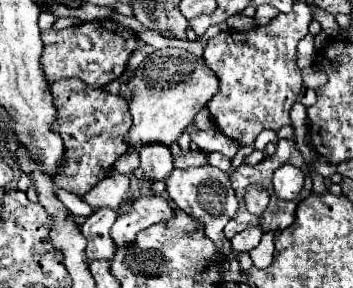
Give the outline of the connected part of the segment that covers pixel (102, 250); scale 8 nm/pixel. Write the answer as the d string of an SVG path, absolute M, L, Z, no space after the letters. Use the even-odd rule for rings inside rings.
M98 208L90 218L86 218L82 226L82 234L88 240L86 256L90 260L110 260L116 252L112 238L110 238L110 228L114 220L118 218L118 212L110 208Z

